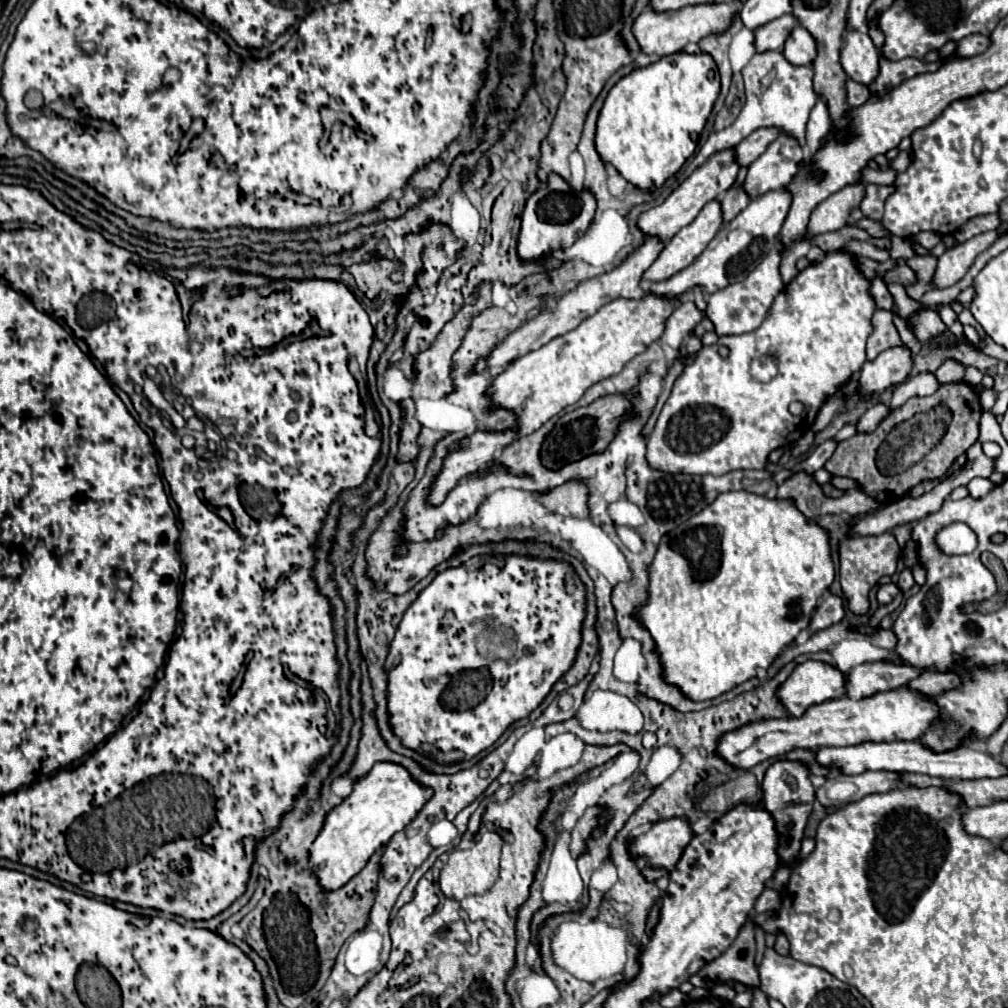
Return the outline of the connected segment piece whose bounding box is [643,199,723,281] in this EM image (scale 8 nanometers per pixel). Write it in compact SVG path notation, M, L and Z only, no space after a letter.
M717 199L709 201L697 219L683 227L661 251L657 261L643 273L647 281L665 281L689 267L709 245L709 241L717 235L723 225L721 203Z

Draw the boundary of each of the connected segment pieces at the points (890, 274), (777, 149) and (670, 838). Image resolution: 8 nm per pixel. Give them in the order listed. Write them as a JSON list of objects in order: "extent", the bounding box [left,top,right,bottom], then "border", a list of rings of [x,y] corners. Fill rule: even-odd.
[{"extent":[885,265,915,285],"border":[[[899,265],[893,271],[887,271],[885,283],[889,283],[889,281],[899,281],[899,283],[907,285],[907,283],[913,283],[915,281],[915,273],[907,265]]]},{"extent":[743,135,805,197],"border":[[[779,135],[767,147],[767,151],[749,165],[743,189],[749,193],[749,197],[757,197],[761,193],[767,193],[769,189],[773,191],[789,185],[797,177],[803,159],[805,153],[797,139]]]},{"extent":[631,819,695,871],"border":[[[663,819],[655,823],[649,833],[633,839],[631,853],[635,857],[647,857],[651,867],[665,867],[671,871],[693,837],[695,833],[687,819]]]}]

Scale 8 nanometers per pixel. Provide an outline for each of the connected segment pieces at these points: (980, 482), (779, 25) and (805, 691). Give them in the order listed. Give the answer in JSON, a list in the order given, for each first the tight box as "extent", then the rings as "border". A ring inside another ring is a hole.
[{"extent":[967,479,995,499],"border":[[[973,479],[973,481],[967,485],[969,495],[971,495],[971,497],[975,497],[975,499],[979,499],[979,497],[987,495],[993,487],[995,487],[995,485],[993,485],[989,479]]]},{"extent":[755,13,797,51],"border":[[[789,13],[789,15],[783,15],[763,27],[757,27],[755,29],[757,51],[769,51],[769,49],[783,47],[795,25],[797,25],[797,19]]]},{"extent":[777,661,847,717],"border":[[[805,661],[795,667],[791,677],[779,687],[777,697],[793,717],[801,717],[811,705],[845,695],[847,673],[831,663]]]}]

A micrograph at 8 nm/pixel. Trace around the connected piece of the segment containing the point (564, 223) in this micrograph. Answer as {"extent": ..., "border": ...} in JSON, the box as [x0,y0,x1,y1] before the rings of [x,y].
{"extent":[517,175,595,261],"border":[[[549,175],[549,181],[535,191],[525,205],[523,223],[519,231],[517,253],[523,261],[539,261],[549,253],[571,247],[579,237],[585,235],[595,215],[595,197],[587,191],[573,191],[559,175]]]}

